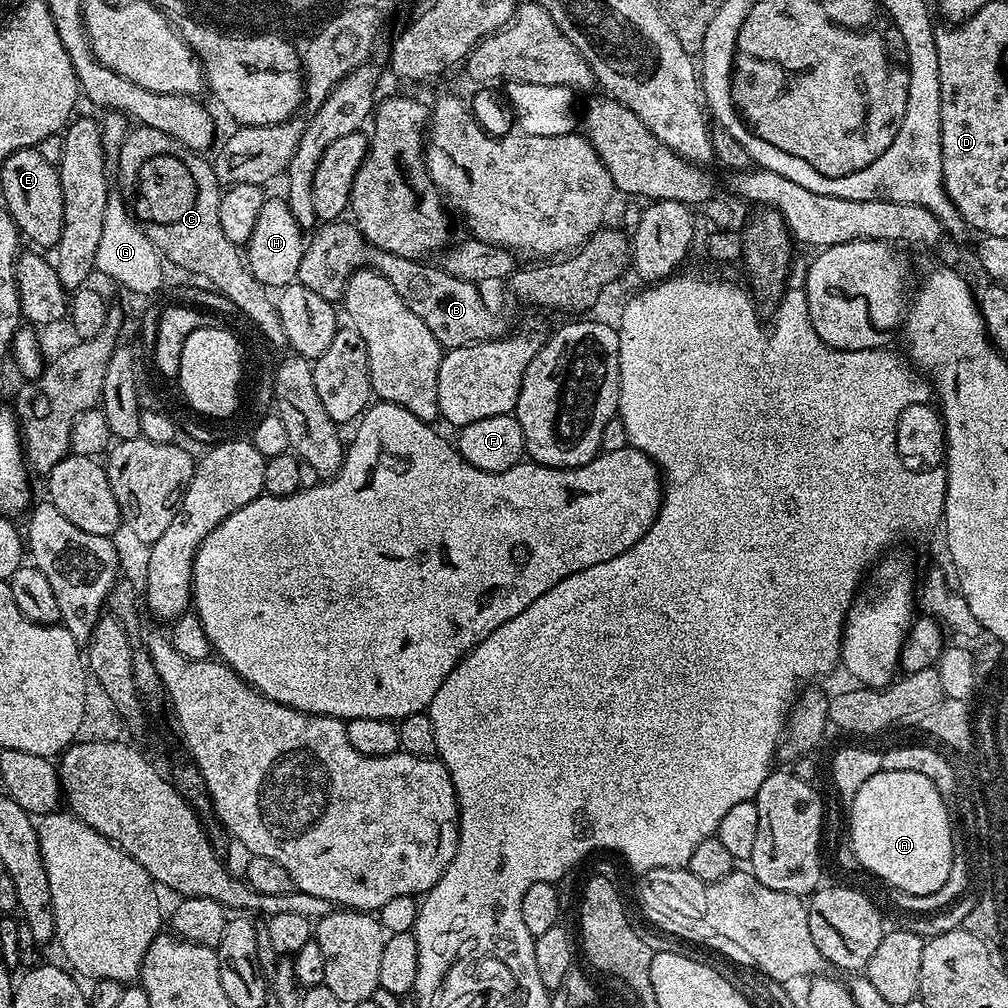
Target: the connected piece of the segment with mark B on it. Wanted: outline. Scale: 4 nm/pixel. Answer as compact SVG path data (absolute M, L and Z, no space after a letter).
M343 219L321 223L307 237L302 254L302 266L298 266L296 280L305 284L310 290L314 290L314 294L333 302L339 301L344 295L348 279L355 272L371 265L375 272L382 274L382 278L386 278L394 286L394 290L398 290L398 298L402 298L402 302L406 302L406 306L410 306L410 310L414 310L414 314L418 314L418 318L422 318L426 322L430 334L434 334L434 338L438 338L441 349L461 348L467 344L474 344L478 340L490 340L505 335L506 328L504 328L504 316L500 313L500 304L496 300L492 300L488 304L487 298L480 293L482 288L479 283L464 281L462 278L451 276L440 266L431 268L428 262L395 256L381 248L375 249L374 252L372 245L365 241L355 223L344 223Z

